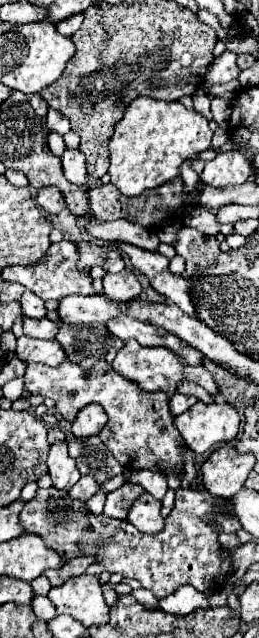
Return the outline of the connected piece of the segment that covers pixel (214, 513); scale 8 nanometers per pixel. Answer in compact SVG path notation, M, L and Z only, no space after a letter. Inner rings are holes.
M48 487L40 489L36 497L24 505L20 513L20 525L26 533L40 535L44 543L64 561L82 555L94 555L98 563L106 565L106 571L138 579L144 589L152 591L158 599L164 599L188 583L202 593L216 591L220 589L220 571L222 587L226 585L230 557L224 557L218 535L220 531L228 529L234 533L240 531L238 519L234 515L220 513L220 509L226 505L230 505L230 501L216 499L206 489L178 489L176 505L166 517L164 529L158 535L144 535L126 519L94 515L86 503L74 501L68 497L68 493Z

